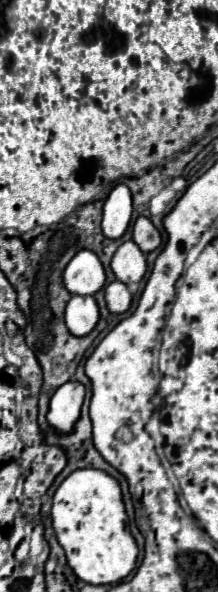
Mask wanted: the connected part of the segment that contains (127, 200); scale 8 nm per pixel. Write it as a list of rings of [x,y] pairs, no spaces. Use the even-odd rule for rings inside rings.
[[[116,185],[104,201],[102,233],[108,239],[118,239],[126,233],[132,217],[132,195],[126,185]]]

